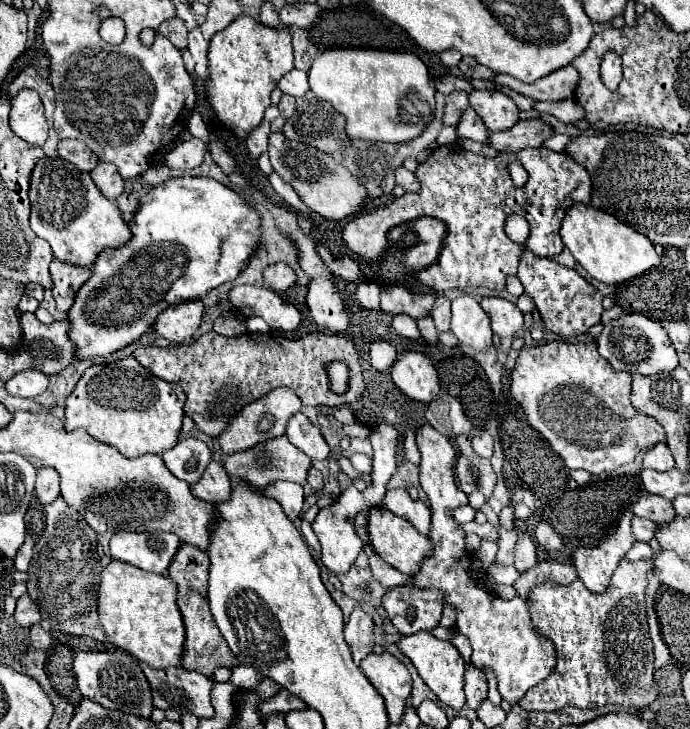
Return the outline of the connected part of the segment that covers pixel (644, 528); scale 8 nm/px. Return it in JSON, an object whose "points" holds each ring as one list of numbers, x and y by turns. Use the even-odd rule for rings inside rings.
{"points":[[642,518,632,520,632,532,636,540,652,540,658,528,662,528,662,524,656,524,652,520,642,520]]}

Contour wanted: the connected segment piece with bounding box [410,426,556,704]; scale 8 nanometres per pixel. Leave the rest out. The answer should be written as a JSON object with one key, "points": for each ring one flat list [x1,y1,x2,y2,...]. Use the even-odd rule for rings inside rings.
{"points":[[422,426,416,432,416,442,422,452,420,484,432,508,430,538,434,542,434,554,432,558,424,560,420,572,410,580,410,584,418,588,444,590,446,602,450,602,458,614,456,630,464,634,474,648,472,664,490,666,498,678,498,690,502,698,508,700,510,704,516,704,528,688,532,688,550,674,552,666,556,664,552,652,554,646,532,630,526,600,518,595,511,600,502,600,486,592,480,580,470,578,472,558,464,546,464,532,450,516,454,508,468,504,468,496,460,492,460,488,456,486,454,466,458,454,450,444,450,440,440,432,436,432,432,426]]}

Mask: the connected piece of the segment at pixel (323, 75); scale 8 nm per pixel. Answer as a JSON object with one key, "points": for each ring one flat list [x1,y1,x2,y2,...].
{"points":[[350,48,328,50,314,60,308,76,310,90,346,116,346,130,352,140,392,144,414,140,432,122,436,110,436,88,430,82,426,64,416,54]]}

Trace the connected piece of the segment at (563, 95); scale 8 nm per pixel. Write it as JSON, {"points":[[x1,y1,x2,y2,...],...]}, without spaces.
{"points":[[566,66,566,68,560,68,552,74,536,80,534,84,524,84,506,74,494,76,492,82,500,84,500,86,508,86,534,100,566,100,566,98,574,98,574,88,578,84,578,72,572,66]]}

